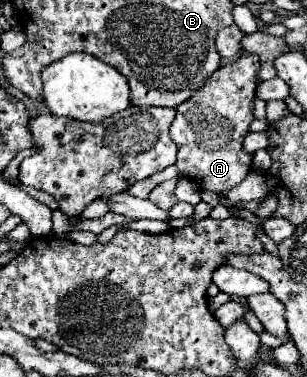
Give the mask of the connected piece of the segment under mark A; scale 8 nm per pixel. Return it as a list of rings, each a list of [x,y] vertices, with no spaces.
[[[241,55],[239,61],[219,67],[219,71],[211,79],[207,79],[207,83],[197,91],[197,95],[193,95],[185,103],[181,103],[181,107],[176,108],[175,121],[171,123],[171,139],[179,147],[177,167],[183,177],[193,179],[203,189],[223,193],[233,185],[237,185],[239,181],[243,181],[243,177],[251,169],[251,155],[243,151],[243,137],[247,135],[249,123],[253,121],[251,111],[253,111],[253,99],[257,87],[257,79],[255,79],[257,71],[259,71],[257,55]]]

